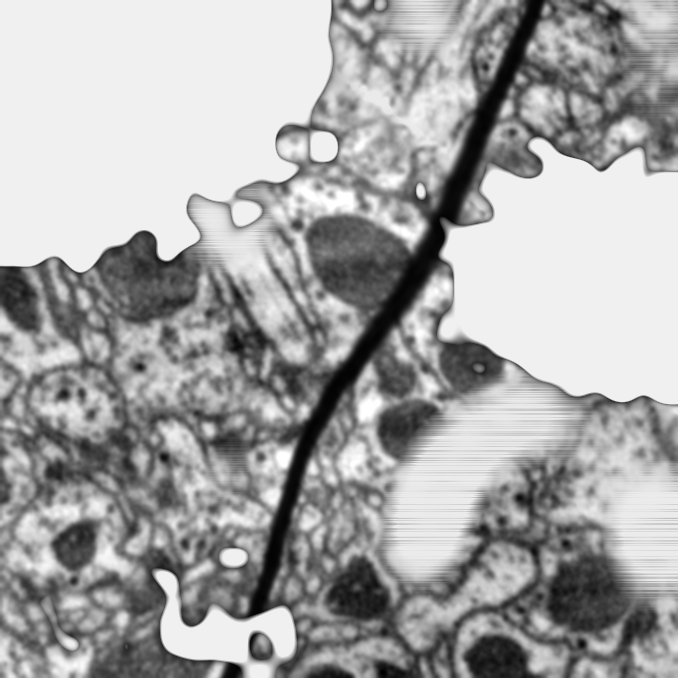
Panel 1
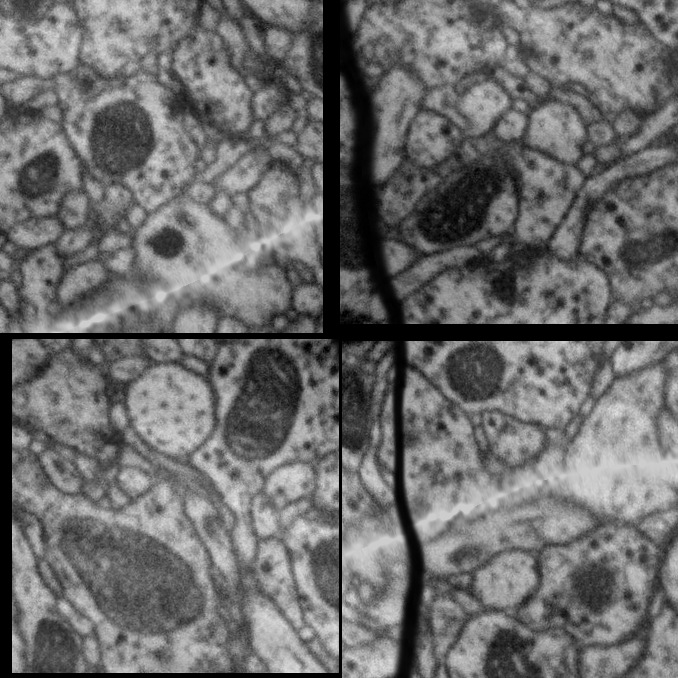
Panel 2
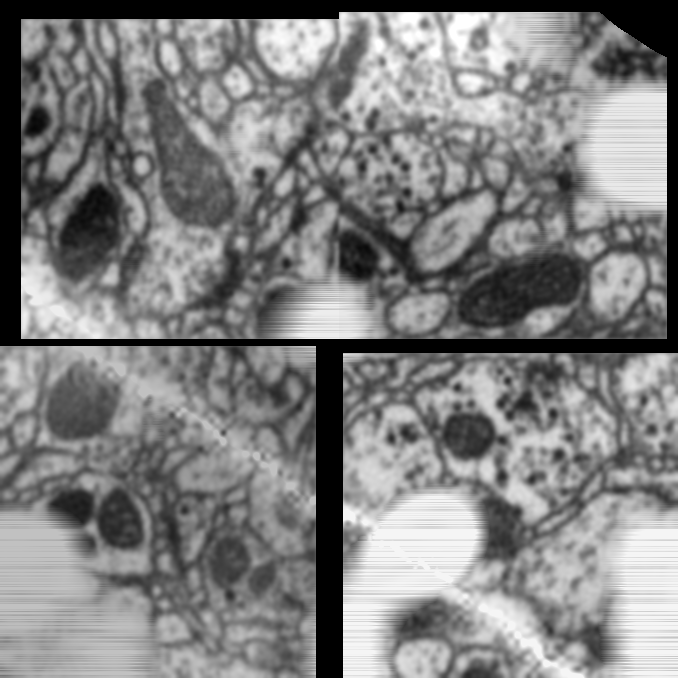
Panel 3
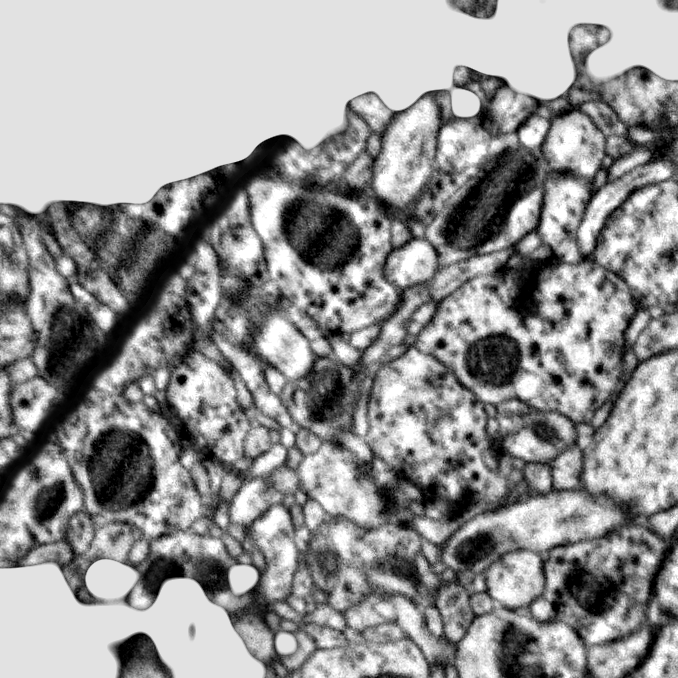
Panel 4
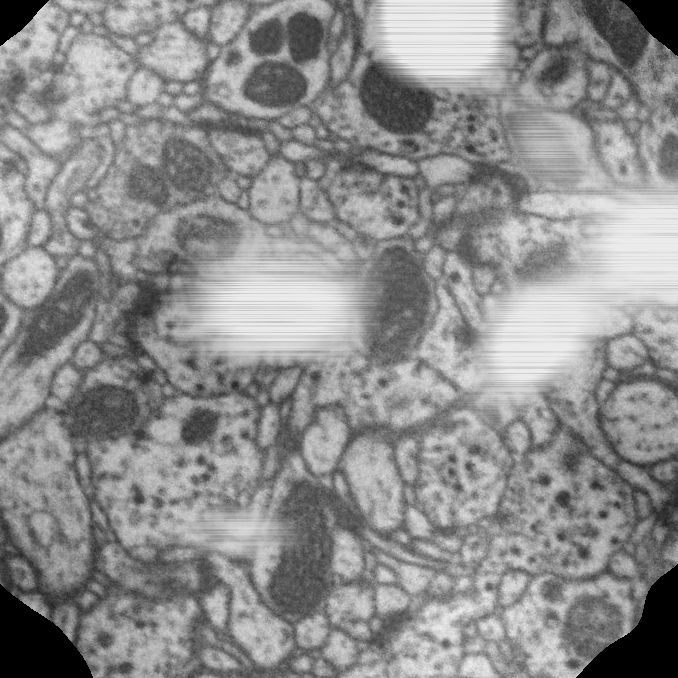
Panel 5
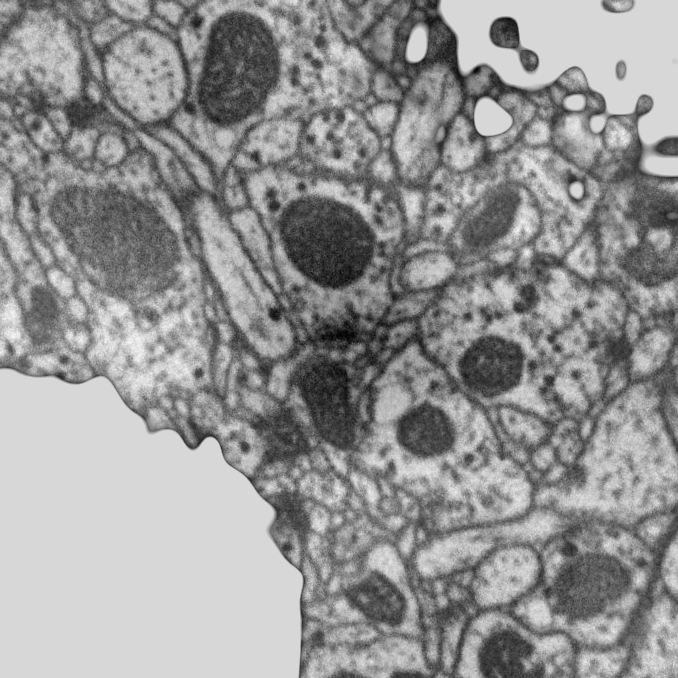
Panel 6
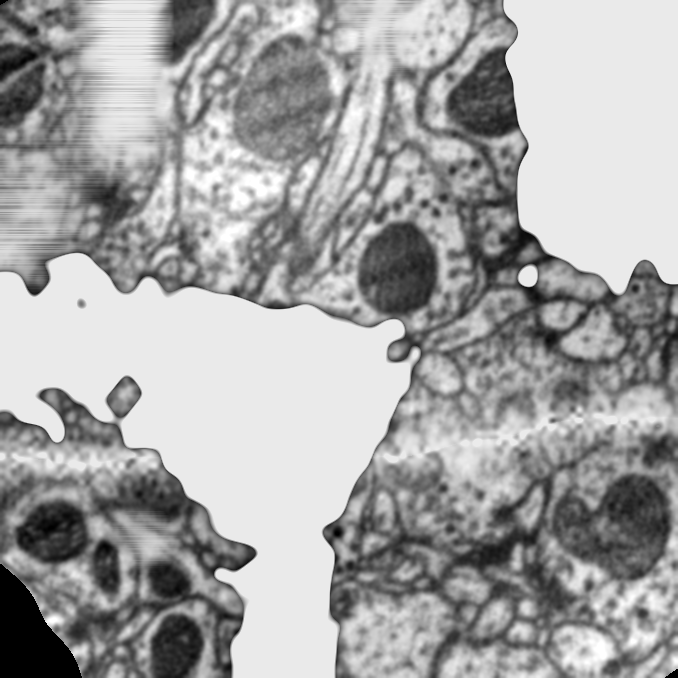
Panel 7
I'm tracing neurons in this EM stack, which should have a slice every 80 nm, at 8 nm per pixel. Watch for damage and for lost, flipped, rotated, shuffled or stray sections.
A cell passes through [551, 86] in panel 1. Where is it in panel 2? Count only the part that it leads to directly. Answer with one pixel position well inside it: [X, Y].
[557, 129]

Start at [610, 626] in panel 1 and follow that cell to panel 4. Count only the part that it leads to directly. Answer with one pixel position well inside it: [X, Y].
[600, 608]

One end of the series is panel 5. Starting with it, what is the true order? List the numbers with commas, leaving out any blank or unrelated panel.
5, 3, 4, 2, 6, 1, 7

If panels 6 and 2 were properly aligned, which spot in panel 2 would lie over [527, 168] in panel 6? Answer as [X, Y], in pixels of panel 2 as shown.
[498, 156]

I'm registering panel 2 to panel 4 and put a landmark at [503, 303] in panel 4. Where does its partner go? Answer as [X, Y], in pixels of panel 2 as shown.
[483, 297]

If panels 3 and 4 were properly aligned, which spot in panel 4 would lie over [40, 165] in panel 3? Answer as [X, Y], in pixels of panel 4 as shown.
[1, 314]

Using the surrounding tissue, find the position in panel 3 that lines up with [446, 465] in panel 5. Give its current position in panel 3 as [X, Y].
[387, 194]

